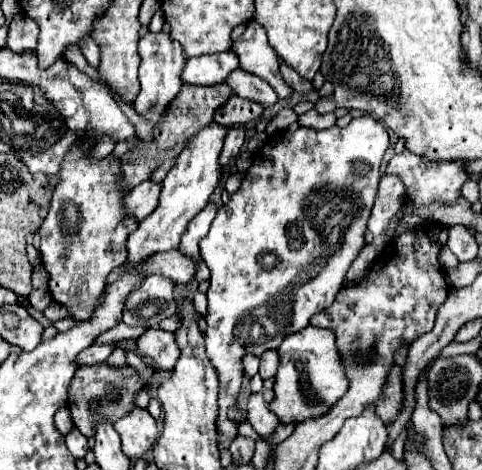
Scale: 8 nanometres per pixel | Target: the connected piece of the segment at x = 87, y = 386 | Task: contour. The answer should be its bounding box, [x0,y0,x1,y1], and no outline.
[69,362,147,438]

